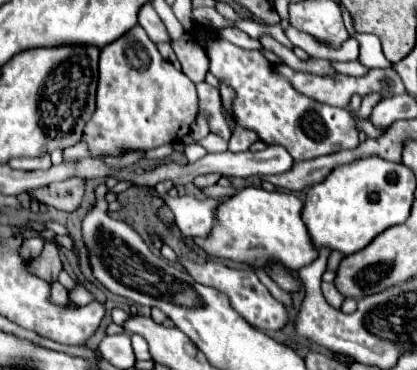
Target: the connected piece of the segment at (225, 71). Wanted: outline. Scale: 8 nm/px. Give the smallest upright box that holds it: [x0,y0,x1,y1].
[190,26,360,160]

